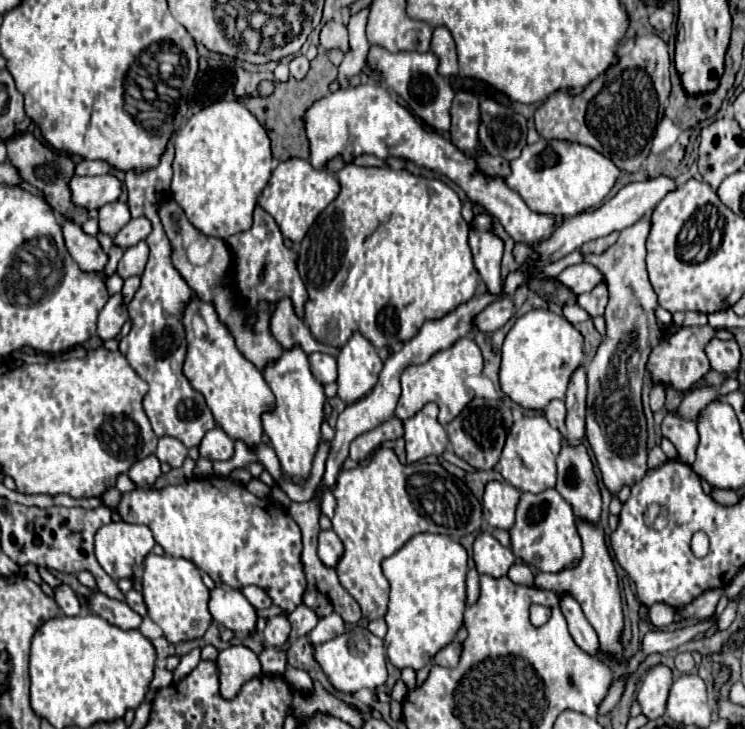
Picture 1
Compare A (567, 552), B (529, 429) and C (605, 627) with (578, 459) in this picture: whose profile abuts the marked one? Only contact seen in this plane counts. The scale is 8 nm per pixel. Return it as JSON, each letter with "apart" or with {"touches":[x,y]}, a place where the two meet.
{"A":{"touches":[566,501]},"B":{"touches":[556,461]},"C":{"touches":[587,520]}}

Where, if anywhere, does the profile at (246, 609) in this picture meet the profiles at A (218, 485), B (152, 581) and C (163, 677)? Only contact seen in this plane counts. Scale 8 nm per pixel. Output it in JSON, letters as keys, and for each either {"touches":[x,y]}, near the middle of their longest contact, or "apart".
{"A":{"touches":[228,585]},"B":{"touches":[208,606]},"C":"apart"}

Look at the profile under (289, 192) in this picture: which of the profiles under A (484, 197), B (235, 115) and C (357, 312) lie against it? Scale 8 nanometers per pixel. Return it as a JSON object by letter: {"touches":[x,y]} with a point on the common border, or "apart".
{"A":{"touches":[313,166]},"B":{"touches":[265,184]},"C":{"touches":[323,210]}}

